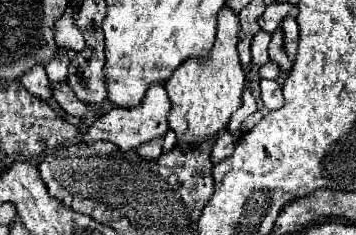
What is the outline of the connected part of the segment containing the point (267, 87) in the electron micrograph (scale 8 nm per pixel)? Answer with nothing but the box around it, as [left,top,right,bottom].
[261,78,283,110]

